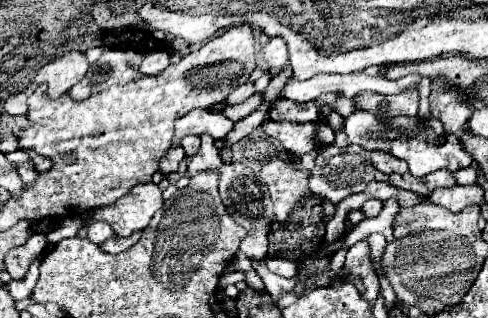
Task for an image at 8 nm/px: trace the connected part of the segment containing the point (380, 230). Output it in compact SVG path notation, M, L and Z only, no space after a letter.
M388 198L376 218L364 220L364 228L368 230L368 234L376 232L376 234L382 234L390 240L393 238L392 220L394 220L396 212L398 212L398 198Z

